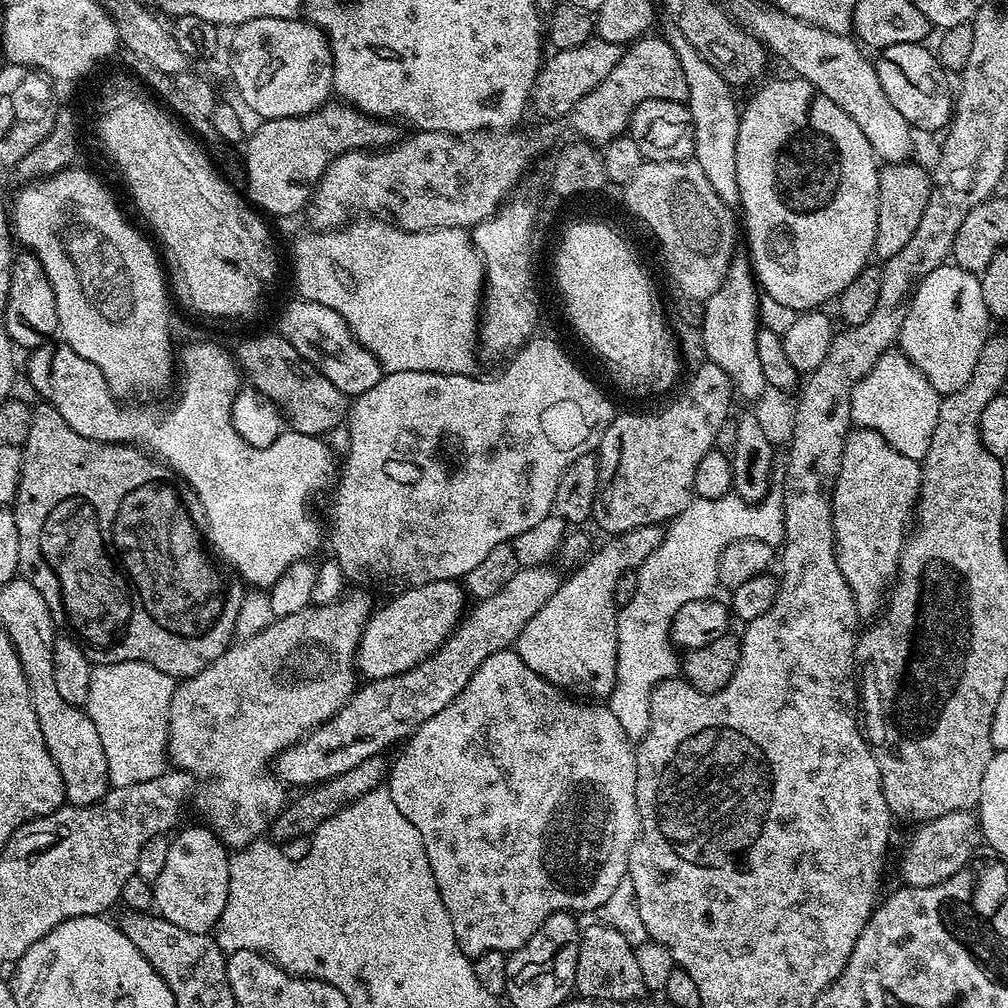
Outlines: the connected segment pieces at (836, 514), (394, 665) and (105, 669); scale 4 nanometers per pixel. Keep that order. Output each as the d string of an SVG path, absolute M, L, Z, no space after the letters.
M856 428L848 433L846 446L842 450L842 466L830 489L832 502L832 532L836 536L836 561L846 586L856 599L856 610L861 617L872 618L881 611L886 593L896 579L900 567L900 551L910 535L914 524L914 509L920 498L921 461L906 458L894 450L878 434L869 428Z
M455 580L426 582L422 586L405 587L389 604L375 609L360 639L356 666L365 681L390 678L402 674L427 656L432 656L451 636L466 612L464 592Z
M114 662L97 664L90 674L90 692L86 711L94 730L98 730L98 742L102 742L102 754L106 754L106 770L111 787L134 786L134 782L150 782L166 770L168 751L168 715L170 702L177 681L170 674L162 674L146 662Z

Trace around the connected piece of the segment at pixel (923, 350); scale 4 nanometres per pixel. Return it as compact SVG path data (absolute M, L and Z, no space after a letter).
M949 262L926 274L926 278L916 287L916 293L912 295L912 302L908 305L906 322L902 322L898 348L927 378L930 386L934 386L936 392L947 394L954 390L962 390L962 386L970 382L970 374L974 374L974 362L978 362L978 354L982 354L982 346L988 341L988 323L990 317L986 302L982 302L979 275L962 270L957 264Z

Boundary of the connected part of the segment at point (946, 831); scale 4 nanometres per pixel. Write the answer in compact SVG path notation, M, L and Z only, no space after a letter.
M963 808L948 814L935 816L933 820L923 821L912 836L912 841L904 848L904 857L900 860L900 876L909 888L934 886L944 882L954 874L969 867L968 859L982 844L980 821L975 811Z

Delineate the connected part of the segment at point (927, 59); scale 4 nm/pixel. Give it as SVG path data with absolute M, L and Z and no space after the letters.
M899 44L898 46L890 46L889 48L879 49L878 55L875 57L874 63L876 73L878 74L878 82L882 82L882 90L886 94L886 98L890 98L890 102L894 106L894 110L898 110L898 114L902 114L902 118L906 118L906 122L916 130L921 128L924 132L936 132L947 129L954 111L954 92L948 89L949 77L943 68L940 67L940 61L936 59L936 53L931 47L919 44Z

